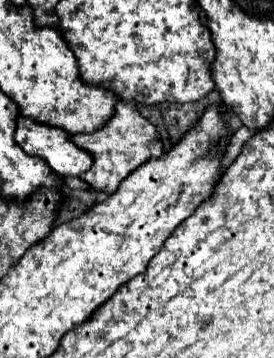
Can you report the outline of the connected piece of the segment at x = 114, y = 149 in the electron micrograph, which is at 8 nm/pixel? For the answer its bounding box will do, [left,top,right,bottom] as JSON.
[71,103,163,195]

